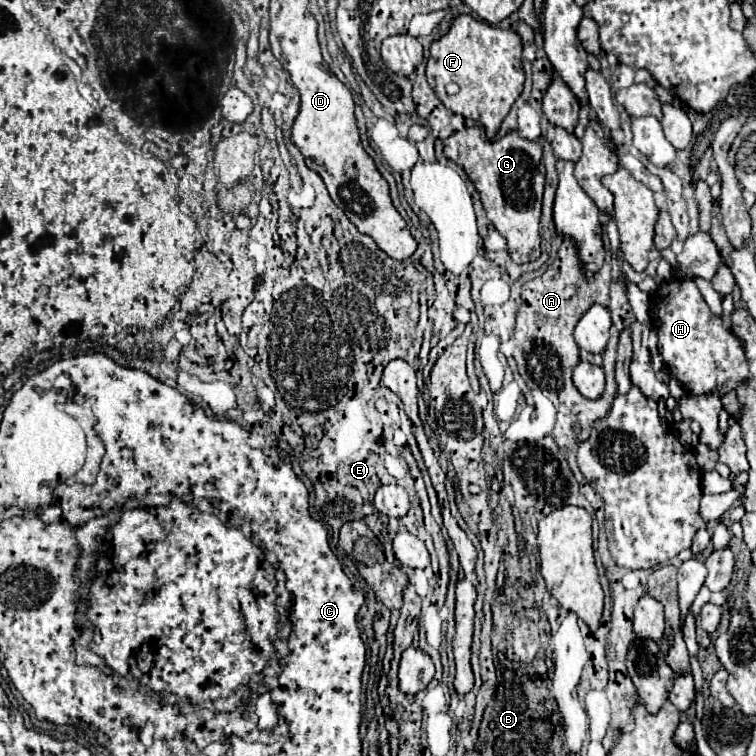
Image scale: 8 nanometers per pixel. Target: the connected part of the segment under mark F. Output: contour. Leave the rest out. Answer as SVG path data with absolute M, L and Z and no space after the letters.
M460 14L448 34L430 46L426 76L448 110L482 124L486 136L494 138L524 86L522 40L512 30L502 30L470 14Z

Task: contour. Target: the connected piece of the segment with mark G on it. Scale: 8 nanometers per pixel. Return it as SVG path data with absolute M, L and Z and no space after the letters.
M478 126L454 132L444 140L444 156L460 164L480 194L488 220L506 238L508 254L516 264L532 262L540 256L540 208L544 192L544 174L540 174L542 146L510 130L498 142L482 138Z

